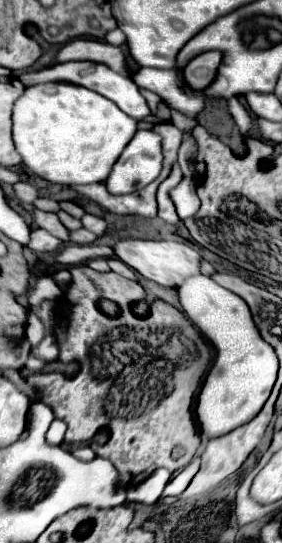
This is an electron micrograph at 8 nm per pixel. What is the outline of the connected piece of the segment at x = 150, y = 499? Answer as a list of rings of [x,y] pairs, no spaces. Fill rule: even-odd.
[[[158,469],[154,471],[154,475],[150,475],[148,479],[144,479],[140,485],[128,487],[128,503],[140,503],[140,505],[154,505],[160,497],[162,491],[170,479],[170,471],[166,469]]]

